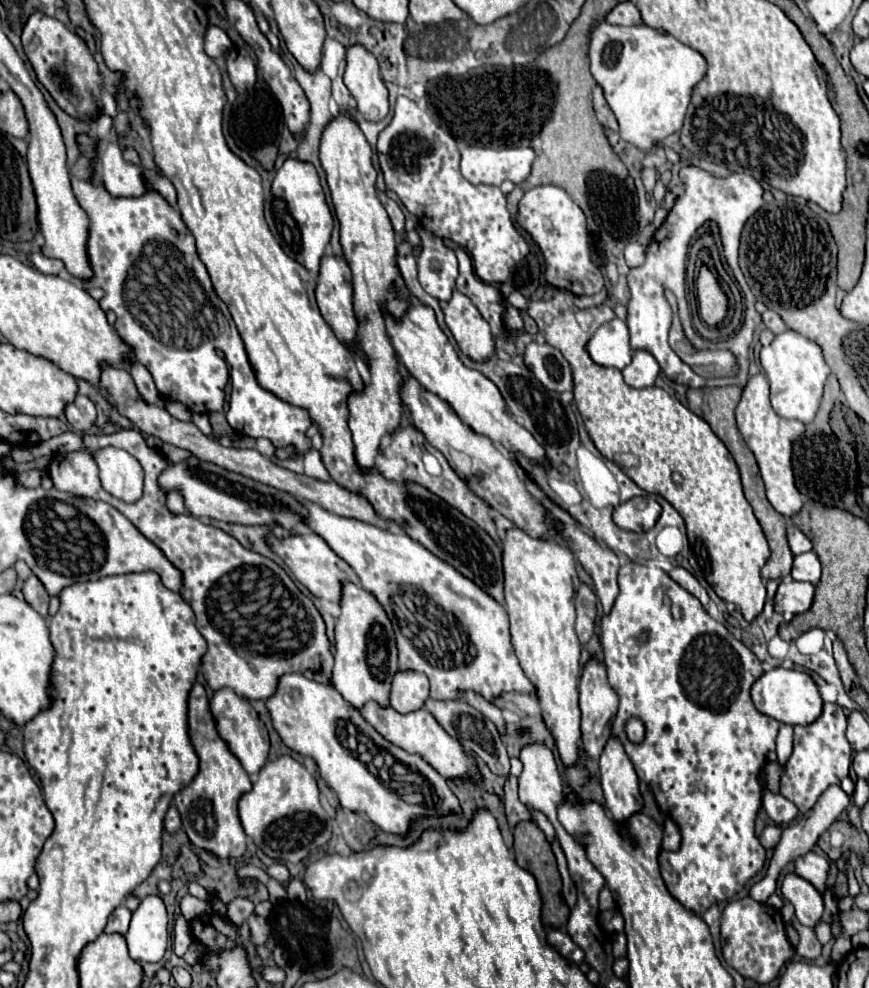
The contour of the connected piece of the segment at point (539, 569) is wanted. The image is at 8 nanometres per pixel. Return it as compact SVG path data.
M512 527L506 531L506 537L502 539L502 565L504 607L510 619L512 647L526 677L536 687L544 721L556 739L562 761L566 765L572 765L580 741L580 643L574 633L576 561L570 549L558 545L554 539L534 539L526 535L522 529Z

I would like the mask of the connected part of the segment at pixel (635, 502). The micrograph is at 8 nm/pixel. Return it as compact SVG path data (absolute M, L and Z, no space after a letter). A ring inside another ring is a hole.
M634 497L626 503L620 503L612 517L614 523L628 531L648 531L656 525L658 517L662 513L662 507L650 499L650 497Z

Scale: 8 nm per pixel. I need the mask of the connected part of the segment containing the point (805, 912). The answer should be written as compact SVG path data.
M790 873L782 881L782 895L794 905L796 917L802 925L814 927L824 911L822 893L806 879L796 873Z

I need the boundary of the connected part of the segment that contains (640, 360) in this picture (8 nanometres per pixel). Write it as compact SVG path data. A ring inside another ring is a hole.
M636 349L634 355L632 355L632 363L622 369L622 375L624 375L624 381L630 387L642 389L642 387L652 387L654 385L654 381L658 377L658 371L660 371L660 367L648 351Z

